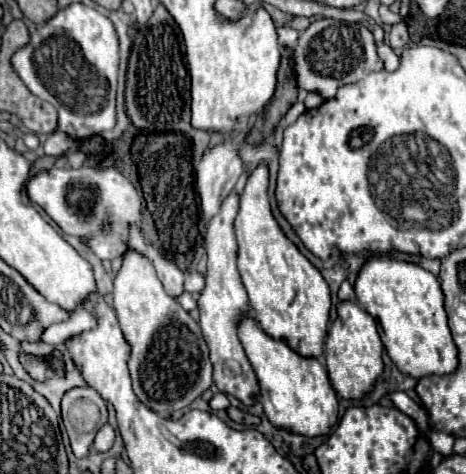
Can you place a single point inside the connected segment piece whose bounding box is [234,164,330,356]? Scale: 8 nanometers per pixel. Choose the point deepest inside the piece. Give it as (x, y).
(288, 296)

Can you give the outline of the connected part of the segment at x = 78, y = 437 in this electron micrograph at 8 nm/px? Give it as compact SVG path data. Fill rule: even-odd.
M72 388L62 398L62 420L76 458L86 458L96 432L108 420L106 402L94 388Z

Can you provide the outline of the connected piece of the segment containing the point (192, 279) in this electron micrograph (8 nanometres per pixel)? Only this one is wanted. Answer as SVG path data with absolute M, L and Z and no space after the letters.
M192 272L190 276L186 276L186 280L184 280L186 292L200 292L202 288L204 288L204 278L198 272Z

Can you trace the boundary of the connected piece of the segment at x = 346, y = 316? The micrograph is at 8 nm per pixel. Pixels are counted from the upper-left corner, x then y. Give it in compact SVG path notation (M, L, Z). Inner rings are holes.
M342 300L336 306L336 320L326 336L326 370L338 396L362 398L382 372L382 340L376 320L356 302Z

